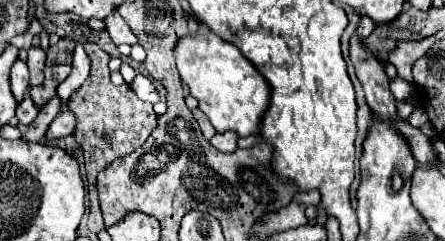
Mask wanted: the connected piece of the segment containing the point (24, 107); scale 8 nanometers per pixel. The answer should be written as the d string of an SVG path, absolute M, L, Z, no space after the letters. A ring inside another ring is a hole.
M25 95L25 99L17 105L17 119L19 119L19 123L21 125L31 125L35 121L37 113L39 113L39 109L33 107L33 101L29 99L29 95Z

